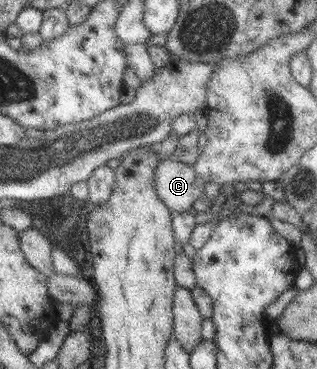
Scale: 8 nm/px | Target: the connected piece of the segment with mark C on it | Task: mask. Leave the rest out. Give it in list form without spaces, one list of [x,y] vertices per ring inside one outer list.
[[[171,157],[161,160],[155,168],[155,191],[157,196],[170,208],[171,212],[193,212],[193,202],[205,198],[205,181],[197,175],[194,166],[187,166],[187,163]]]

